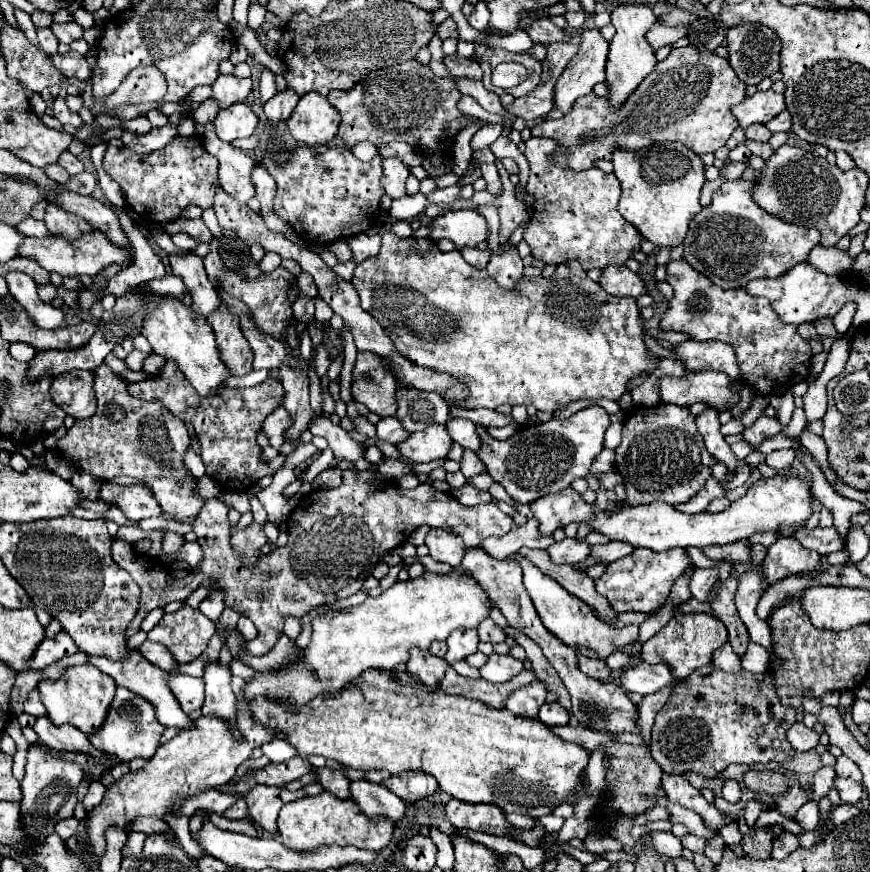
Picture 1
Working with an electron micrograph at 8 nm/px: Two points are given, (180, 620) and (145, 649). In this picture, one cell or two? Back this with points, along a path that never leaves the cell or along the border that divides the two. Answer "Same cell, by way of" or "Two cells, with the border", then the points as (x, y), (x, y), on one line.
Two cells, with the border (148, 638), (151, 641), (162, 643), (165, 647), (167, 647), (167, 649), (171, 652), (171, 655), (173, 655), (175, 661), (178, 664)

